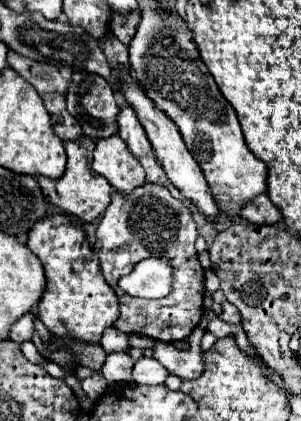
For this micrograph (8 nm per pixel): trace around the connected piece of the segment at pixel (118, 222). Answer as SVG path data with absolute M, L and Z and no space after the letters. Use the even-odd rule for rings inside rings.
M147 183L127 197L121 197L117 191L113 191L111 199L113 201L97 227L97 241L93 249L99 257L101 271L107 283L119 295L121 317L115 321L113 327L125 335L143 335L165 343L183 341L191 335L191 331L199 325L203 317L205 275L195 251L197 229L191 211L179 199L175 199L165 187L155 183ZM151 255L165 255L169 259L173 267L171 293L155 301L125 295L119 289L117 281L123 275L129 275L137 261L143 261Z

